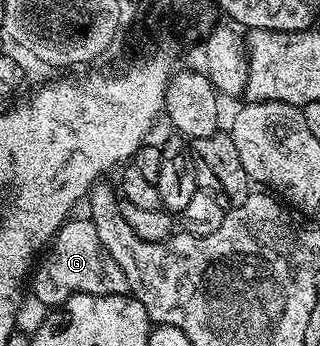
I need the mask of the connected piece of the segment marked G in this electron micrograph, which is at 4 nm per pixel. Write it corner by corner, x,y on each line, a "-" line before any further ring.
69,218
52,236
43,252
44,260
42,255
35,264
34,274
30,279
34,297
50,309
59,308
60,304
78,291
91,295
119,295
128,291
126,273
122,273
118,261
114,261
114,257
110,257
110,253
102,245
98,229
92,224
91,218
76,218

